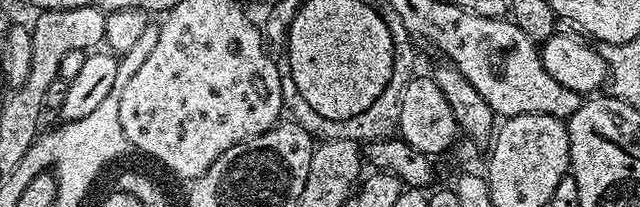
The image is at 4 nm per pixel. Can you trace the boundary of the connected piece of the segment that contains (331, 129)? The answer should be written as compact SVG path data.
M400 22L400 28L387 26L387 31L392 39L392 73L391 80L387 83L386 89L377 97L371 105L362 113L355 114L354 117L344 119L332 119L322 117L320 113L314 115L314 125L306 125L304 130L310 129L313 139L319 142L330 140L354 140L357 143L376 142L393 138L398 132L402 117L403 100L406 97L406 89L409 88L410 81L414 78L416 71L416 53L414 51L413 38L406 29L405 22Z

